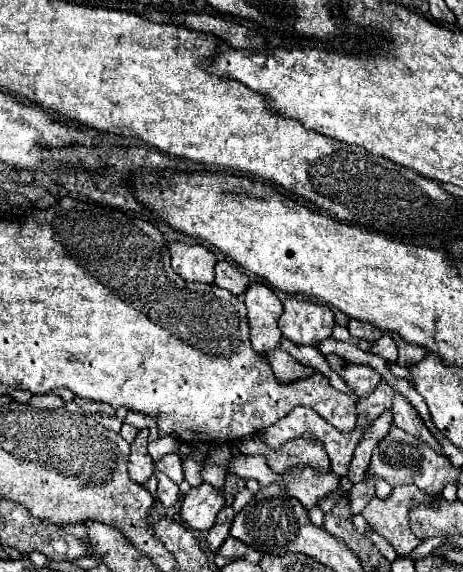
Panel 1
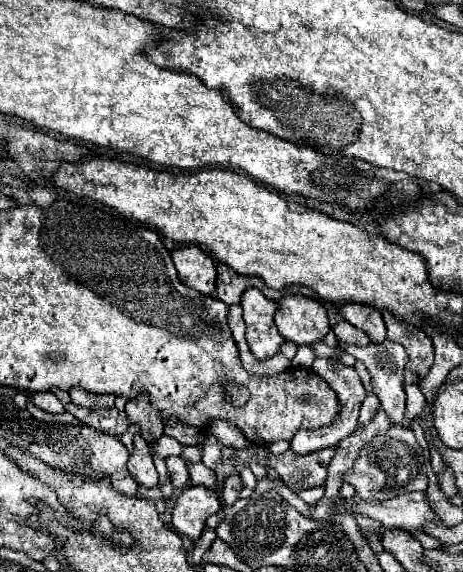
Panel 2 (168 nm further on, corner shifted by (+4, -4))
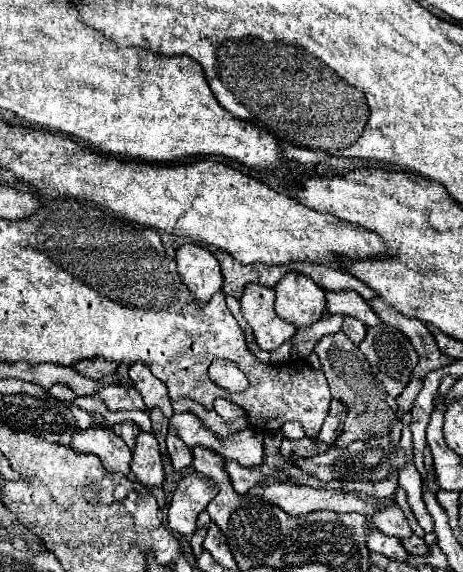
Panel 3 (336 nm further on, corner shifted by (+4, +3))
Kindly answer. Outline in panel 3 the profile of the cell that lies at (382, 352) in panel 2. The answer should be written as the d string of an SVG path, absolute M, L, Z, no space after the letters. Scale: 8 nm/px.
M380 323L376 327L368 327L366 329L366 337L360 343L360 351L366 355L366 359L368 359L370 367L372 367L372 373L376 375L378 381L382 381L384 389L388 391L388 395L398 397L402 393L402 389L408 385L408 381L412 379L412 369L418 365L418 353L414 351L414 347L408 341L408 337L402 335L394 327Z

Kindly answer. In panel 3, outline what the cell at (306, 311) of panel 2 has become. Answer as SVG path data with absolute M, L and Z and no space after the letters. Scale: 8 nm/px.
M288 273L278 281L274 291L278 317L296 327L316 323L326 309L324 291L302 273Z

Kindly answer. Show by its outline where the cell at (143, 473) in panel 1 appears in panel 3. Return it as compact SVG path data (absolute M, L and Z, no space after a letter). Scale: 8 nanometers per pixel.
M140 433L136 437L132 457L132 471L136 479L146 487L162 487L164 471L162 471L162 455L158 449L158 441L152 433Z

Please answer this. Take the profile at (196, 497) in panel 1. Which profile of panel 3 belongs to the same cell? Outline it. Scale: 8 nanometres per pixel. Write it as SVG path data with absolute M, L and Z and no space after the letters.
M198 473L182 477L168 507L170 529L180 535L192 535L200 511L206 509L216 493L218 487L208 477L202 477Z

